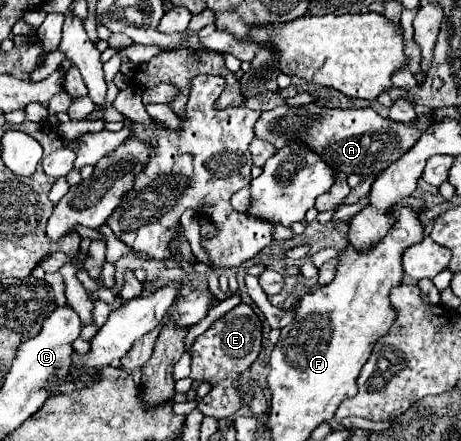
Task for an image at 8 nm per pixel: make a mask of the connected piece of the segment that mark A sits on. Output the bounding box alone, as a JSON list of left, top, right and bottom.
[255,104,431,176]

